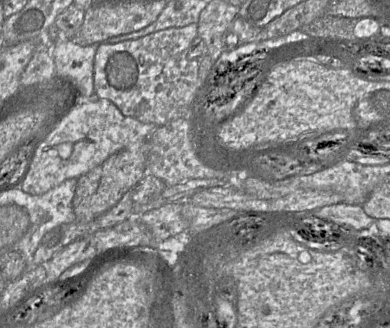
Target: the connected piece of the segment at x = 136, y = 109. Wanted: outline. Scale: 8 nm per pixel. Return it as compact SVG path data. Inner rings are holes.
M197 23L170 27L147 36L109 44L102 42L94 60L94 85L97 97L111 101L123 115L142 123L163 126L177 118L187 118L187 110L200 87L199 59L190 58L190 45L198 36Z

